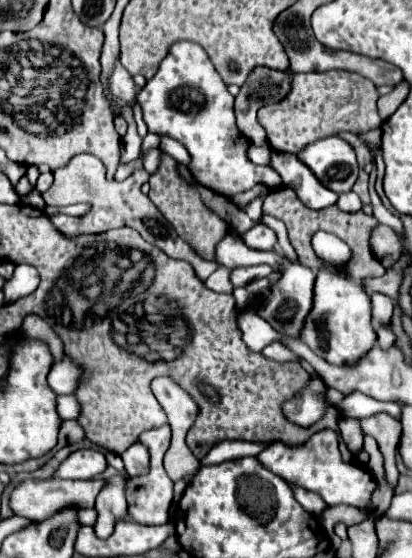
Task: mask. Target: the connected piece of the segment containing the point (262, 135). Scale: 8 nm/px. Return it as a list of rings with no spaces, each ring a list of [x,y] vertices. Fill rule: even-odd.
[[[256,68],[250,76],[248,82],[240,88],[240,94],[236,96],[234,112],[238,120],[238,130],[250,138],[252,144],[264,146],[266,142],[266,132],[256,120],[258,108],[266,104],[274,104],[284,100],[288,94],[288,74],[270,70],[270,68]]]

